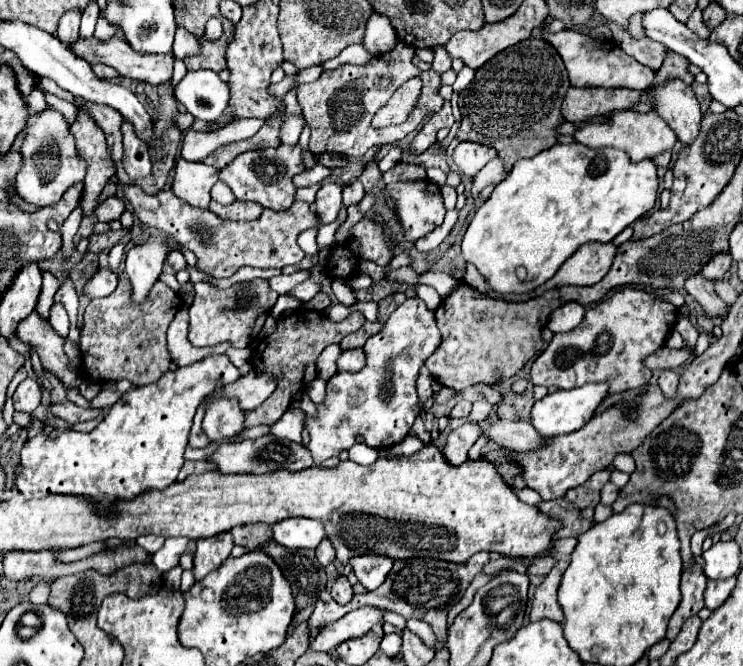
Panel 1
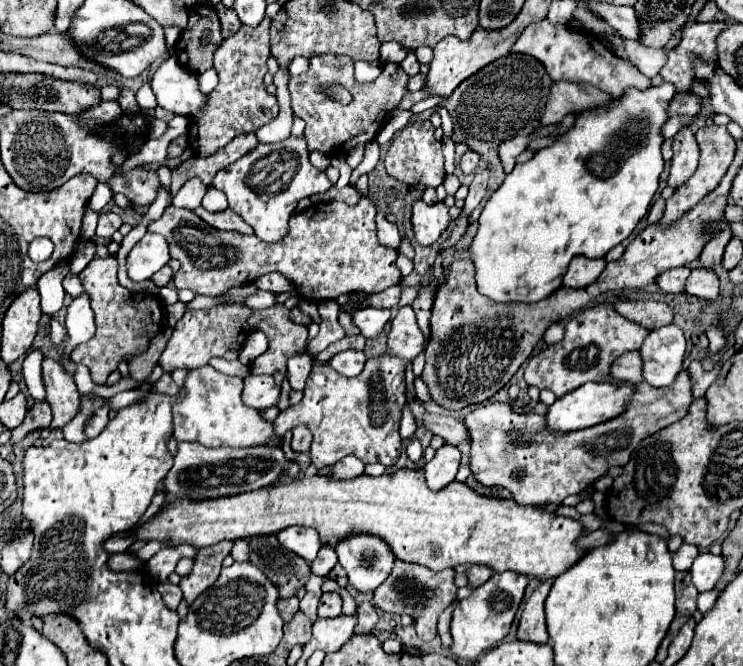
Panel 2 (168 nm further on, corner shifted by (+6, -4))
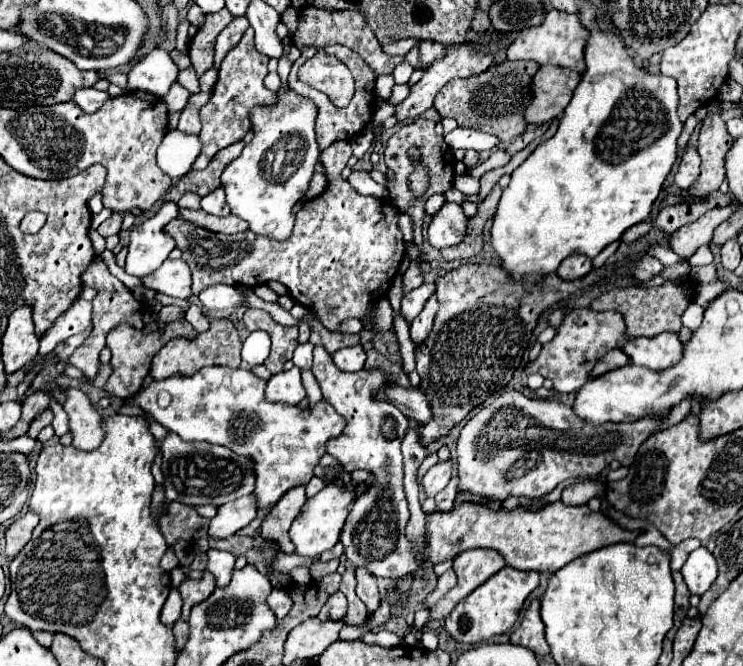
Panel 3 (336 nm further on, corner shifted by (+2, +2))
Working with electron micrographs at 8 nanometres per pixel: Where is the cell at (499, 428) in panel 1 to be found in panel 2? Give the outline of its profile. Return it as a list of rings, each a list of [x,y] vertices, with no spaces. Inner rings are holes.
[[[427,414],[425,416],[425,428],[431,430],[433,434],[441,436],[447,444],[463,444],[469,442],[469,430],[461,420],[449,418],[449,416],[437,416],[437,414]]]

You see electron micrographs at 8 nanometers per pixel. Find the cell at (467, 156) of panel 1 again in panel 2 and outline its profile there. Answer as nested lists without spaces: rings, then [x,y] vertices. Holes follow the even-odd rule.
[[[467,150],[467,152],[463,154],[461,162],[459,162],[459,168],[463,170],[463,174],[471,174],[471,172],[475,172],[477,164],[479,164],[479,154],[473,152],[473,150]]]

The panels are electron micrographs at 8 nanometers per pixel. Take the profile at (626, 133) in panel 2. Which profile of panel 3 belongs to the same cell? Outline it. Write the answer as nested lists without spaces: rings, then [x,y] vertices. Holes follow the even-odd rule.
[[[577,2],[579,6],[579,20],[581,24],[585,24],[585,30],[589,32],[589,38],[587,38],[587,46],[585,46],[585,72],[581,74],[581,82],[577,84],[575,88],[575,94],[571,98],[571,102],[567,104],[565,112],[563,112],[563,118],[559,122],[559,128],[557,128],[557,134],[553,138],[549,138],[547,142],[543,142],[513,174],[511,174],[511,182],[509,186],[503,190],[503,196],[499,200],[499,206],[497,206],[497,214],[493,218],[493,228],[491,228],[491,244],[495,248],[495,252],[499,254],[499,258],[503,260],[503,268],[513,274],[513,278],[517,282],[523,282],[527,288],[533,286],[541,276],[545,274],[551,274],[557,270],[557,266],[571,254],[585,254],[587,258],[595,258],[605,246],[609,246],[611,242],[619,240],[621,234],[647,220],[649,214],[651,214],[651,206],[655,204],[659,192],[661,192],[661,186],[663,182],[667,180],[675,160],[677,160],[677,138],[683,130],[683,122],[679,120],[677,116],[677,82],[669,76],[663,76],[663,74],[651,74],[649,70],[641,70],[639,64],[635,62],[633,54],[629,54],[629,50],[625,50],[623,42],[619,40],[617,34],[613,32],[603,32],[599,28],[599,20],[605,16],[601,14],[601,10],[597,10],[597,6],[589,6],[589,2]]]

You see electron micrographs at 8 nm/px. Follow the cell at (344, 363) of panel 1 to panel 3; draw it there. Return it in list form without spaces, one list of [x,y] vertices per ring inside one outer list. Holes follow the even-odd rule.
[[[361,346],[341,348],[333,354],[333,362],[343,372],[359,372],[365,364],[365,350]]]

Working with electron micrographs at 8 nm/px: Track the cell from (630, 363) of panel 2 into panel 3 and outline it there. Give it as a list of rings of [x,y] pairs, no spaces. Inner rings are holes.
[[[619,348],[617,350],[611,350],[605,354],[605,358],[601,358],[601,362],[597,362],[597,366],[593,366],[593,370],[589,372],[591,378],[597,378],[609,370],[615,370],[615,368],[621,368],[625,364],[629,364],[631,360],[625,356],[625,352],[621,352]]]

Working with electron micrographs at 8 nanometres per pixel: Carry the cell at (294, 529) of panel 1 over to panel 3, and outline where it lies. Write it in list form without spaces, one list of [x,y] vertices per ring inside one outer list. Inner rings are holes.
[[[349,476],[343,478],[341,484],[325,484],[319,494],[315,494],[313,498],[307,498],[299,516],[293,520],[291,532],[289,532],[297,554],[307,558],[317,558],[321,552],[333,548],[339,542],[339,534],[343,530],[343,524],[347,520],[347,514],[355,498],[357,498],[355,482]]]

